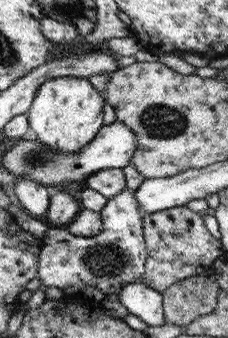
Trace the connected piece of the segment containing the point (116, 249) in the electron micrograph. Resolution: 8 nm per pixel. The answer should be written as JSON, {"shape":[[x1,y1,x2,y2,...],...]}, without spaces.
{"shape":[[130,188,112,197,100,211,104,228,93,238,81,238,59,227,48,227,44,248,41,249,40,277,41,285,65,290,76,286,96,286,108,298,114,299,123,291,123,287,133,283,144,283,146,275,145,244,143,224,139,202]]}

